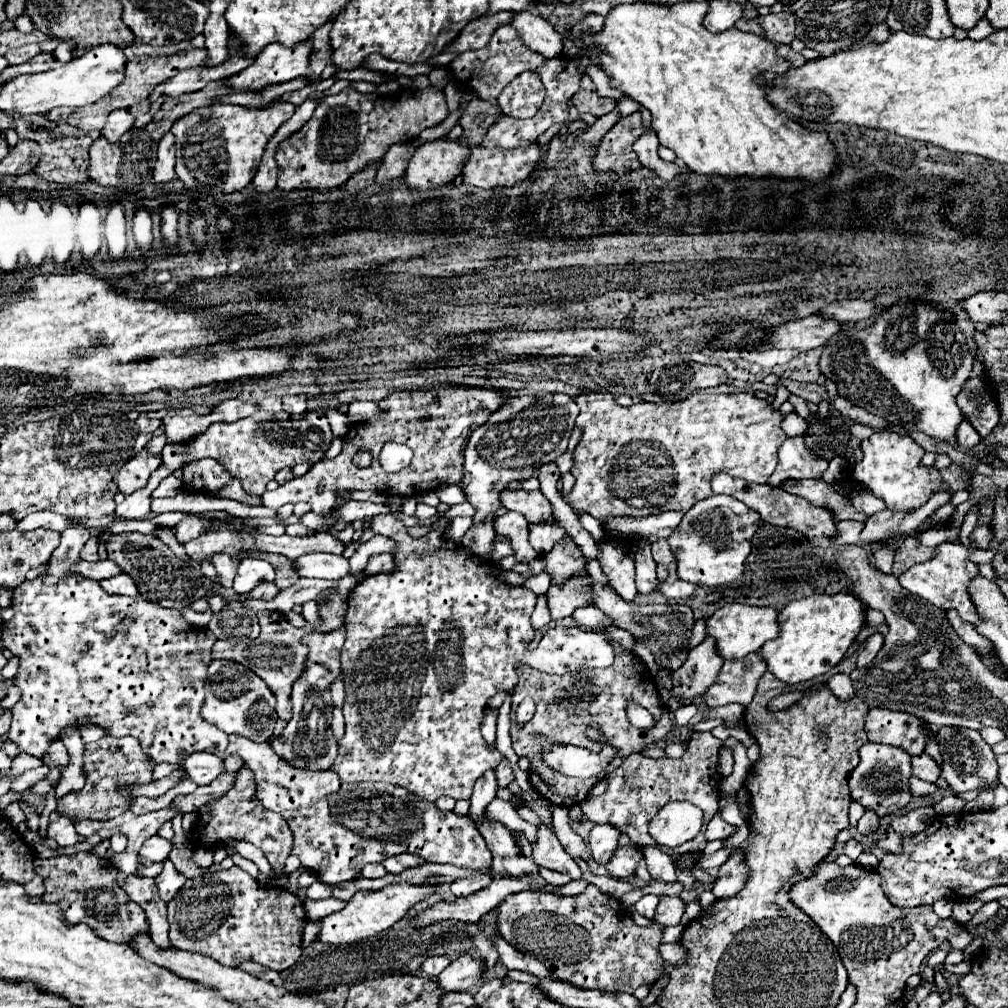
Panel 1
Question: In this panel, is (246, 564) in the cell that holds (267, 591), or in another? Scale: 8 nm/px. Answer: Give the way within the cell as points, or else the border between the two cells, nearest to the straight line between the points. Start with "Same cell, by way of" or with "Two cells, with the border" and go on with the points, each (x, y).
Two cells, with the border (242, 598), (245, 593), (253, 592), (253, 589), (256, 589), (261, 583), (274, 582)

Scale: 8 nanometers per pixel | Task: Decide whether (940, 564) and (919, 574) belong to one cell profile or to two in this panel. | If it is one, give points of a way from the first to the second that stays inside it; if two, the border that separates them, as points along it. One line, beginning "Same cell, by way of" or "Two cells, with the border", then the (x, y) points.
Same cell, by way of (921, 571)

